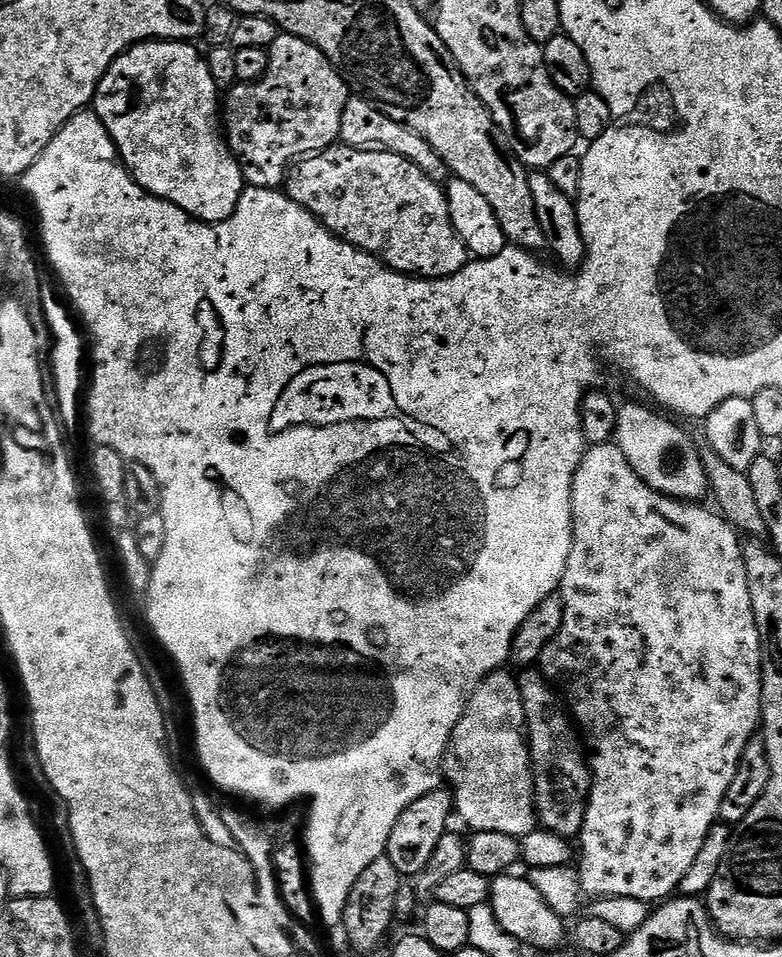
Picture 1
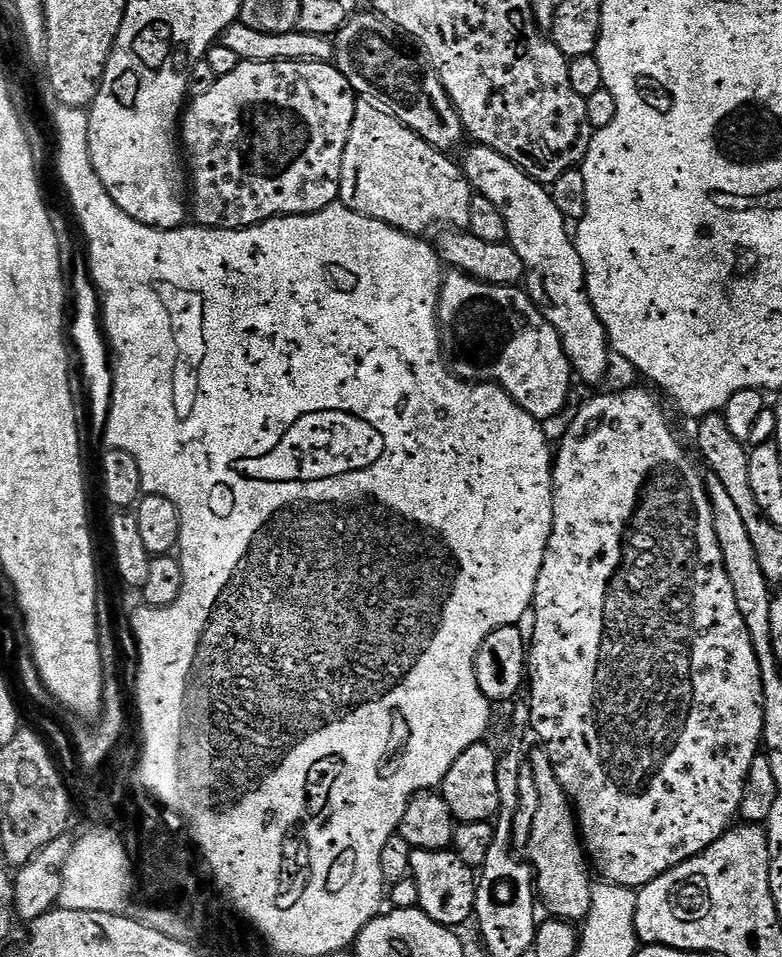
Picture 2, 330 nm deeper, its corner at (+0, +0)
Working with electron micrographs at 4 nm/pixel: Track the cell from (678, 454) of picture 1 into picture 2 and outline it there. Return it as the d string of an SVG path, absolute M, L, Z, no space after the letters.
M472 146L472 149L462 159L462 171L468 183L479 195L490 198L502 218L506 218L506 230L508 231L507 243L518 250L518 258L522 258L522 266L526 277L526 291L535 302L537 310L544 315L546 322L558 330L562 338L562 346L566 350L569 362L572 363L572 371L584 384L600 384L604 375L608 372L608 332L588 297L588 280L584 277L584 260L568 233L569 221L564 219L562 210L554 206L554 198L551 191L545 185L539 184L534 178L530 178L510 158L502 158L489 148Z

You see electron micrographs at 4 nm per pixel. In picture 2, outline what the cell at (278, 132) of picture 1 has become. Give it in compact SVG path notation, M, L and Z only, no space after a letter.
M271 60L270 62L243 61L230 74L221 76L206 94L195 97L187 105L182 117L182 148L190 165L190 212L195 223L202 228L249 228L272 220L275 216L301 216L314 214L340 198L342 178L342 154L346 154L346 142L350 138L350 126L354 126L356 92L350 86L346 74L339 72L335 63L322 60Z

